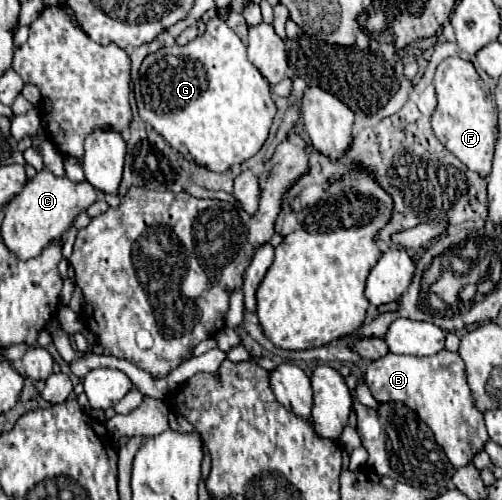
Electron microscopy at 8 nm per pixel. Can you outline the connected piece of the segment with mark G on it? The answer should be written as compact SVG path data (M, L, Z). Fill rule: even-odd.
M219 16L207 22L203 36L187 42L185 46L175 44L149 54L143 60L139 80L135 82L135 100L139 106L139 116L151 124L175 150L189 162L205 166L213 172L225 172L233 164L241 164L255 156L267 140L269 126L277 112L267 80L249 62L245 44Z

